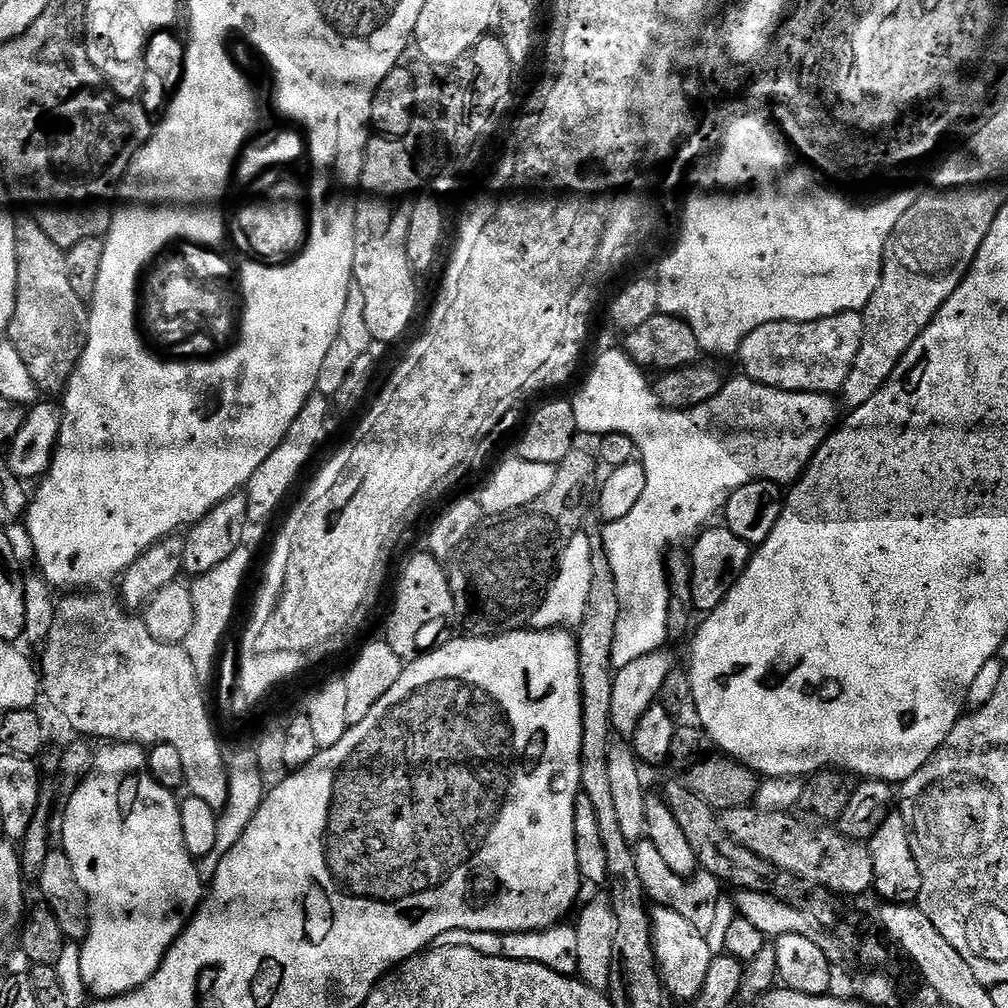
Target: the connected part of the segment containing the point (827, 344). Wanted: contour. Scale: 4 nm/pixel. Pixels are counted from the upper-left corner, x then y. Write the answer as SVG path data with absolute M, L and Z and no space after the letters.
M843 312L842 314L834 314L830 318L822 318L814 322L770 322L766 326L758 326L758 330L754 330L750 334L746 334L746 338L740 343L740 351L738 353L738 361L744 367L743 375L749 380L765 384L771 388L778 390L786 390L787 392L822 392L825 394L836 394L841 391L846 382L847 375L850 374L851 367L854 366L854 360L858 355L859 347L862 346L863 336L863 318L859 312Z

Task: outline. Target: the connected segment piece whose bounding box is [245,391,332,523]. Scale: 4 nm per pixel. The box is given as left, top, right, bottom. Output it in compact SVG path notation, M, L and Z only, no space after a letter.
M318 391L312 392L301 413L294 418L294 423L286 432L282 442L248 480L245 496L249 522L265 523L268 520L267 517L279 506L319 444L324 434L329 410L332 410L330 398Z

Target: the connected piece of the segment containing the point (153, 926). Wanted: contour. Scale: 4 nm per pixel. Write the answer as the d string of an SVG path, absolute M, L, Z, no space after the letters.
M112 742L101 752L95 753L92 768L83 777L84 780L72 792L68 805L64 808L64 844L62 850L70 858L70 866L74 866L74 875L78 877L78 886L88 895L88 937L80 944L82 982L93 997L111 998L126 996L129 992L142 988L144 983L155 974L164 960L170 946L184 933L197 908L206 896L206 886L200 881L200 870L197 861L186 850L186 838L182 838L181 801L176 800L177 793L173 789L162 786L154 778L152 768L148 764L148 753L141 745L125 742Z

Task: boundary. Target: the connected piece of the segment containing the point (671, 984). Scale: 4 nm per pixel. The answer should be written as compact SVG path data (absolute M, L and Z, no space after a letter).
M653 907L650 912L652 923L652 951L656 955L656 967L667 995L676 1000L695 1001L702 990L706 973L710 970L710 962L714 949L707 944L705 937L682 914L669 908Z

